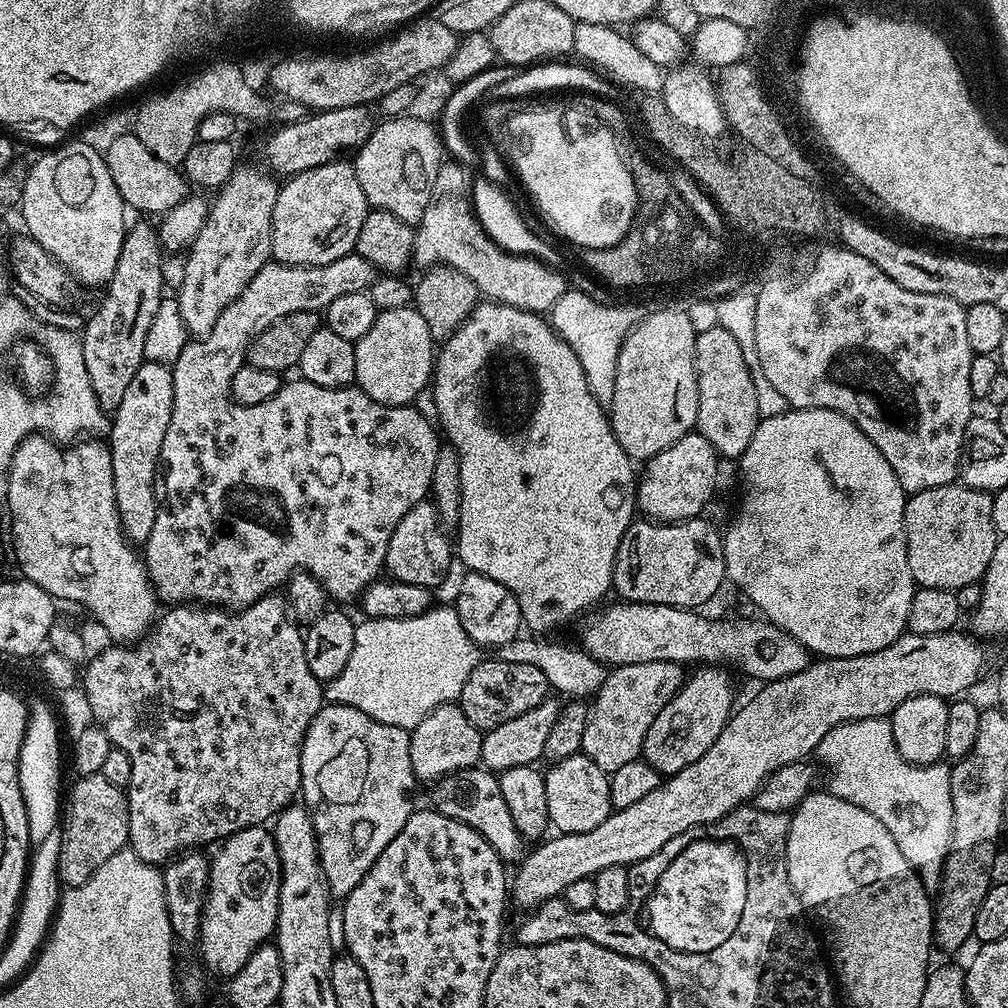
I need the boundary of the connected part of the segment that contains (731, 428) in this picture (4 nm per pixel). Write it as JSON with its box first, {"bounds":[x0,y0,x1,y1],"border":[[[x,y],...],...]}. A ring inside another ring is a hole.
{"bounds":[696,326,761,457],"border":[[[717,326],[696,333],[696,377],[698,378],[696,428],[721,457],[740,457],[746,446],[750,446],[750,438],[754,438],[754,430],[759,426],[761,419],[758,414],[758,394],[754,394],[754,382],[750,382],[750,370],[746,370],[746,358],[742,358],[742,349],[731,336],[730,330],[722,330]]]}

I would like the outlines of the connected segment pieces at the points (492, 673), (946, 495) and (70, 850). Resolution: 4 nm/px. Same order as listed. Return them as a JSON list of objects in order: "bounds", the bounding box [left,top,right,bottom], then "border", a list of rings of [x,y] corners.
[{"bounds":[458,658,549,730],"border":[[[489,658],[481,659],[474,670],[468,672],[458,703],[476,728],[487,730],[502,726],[502,722],[510,722],[510,718],[518,718],[518,714],[526,714],[526,710],[534,710],[534,706],[549,699],[549,696],[546,675],[536,666]]]},{"bounds":[905,482,998,592],"border":[[[953,482],[911,493],[905,499],[906,550],[912,577],[919,587],[945,588],[955,592],[962,586],[983,581],[998,539],[992,497],[991,492]]]},{"bounds":[58,775,128,889],"border":[[[102,775],[82,776],[75,781],[72,789],[67,789],[66,799],[62,804],[62,827],[59,829],[60,849],[58,850],[58,874],[61,885],[65,889],[82,886],[102,862],[118,854],[118,850],[126,847],[128,842],[128,797],[125,789],[114,786],[114,782],[106,782]]]}]

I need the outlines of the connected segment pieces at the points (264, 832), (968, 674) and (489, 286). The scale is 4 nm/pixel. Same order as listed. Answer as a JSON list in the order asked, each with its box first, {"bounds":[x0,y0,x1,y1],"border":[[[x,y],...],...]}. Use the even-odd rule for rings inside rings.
[{"bounds":[200,827,280,978],"border":[[[267,827],[243,828],[231,833],[219,845],[216,857],[208,865],[208,893],[204,895],[204,909],[200,915],[200,956],[216,976],[231,978],[246,966],[252,952],[273,939],[280,905],[280,859],[276,839]]]},{"bounds":[510,630,988,910],"border":[[[953,630],[942,634],[905,634],[890,646],[882,650],[874,650],[874,654],[862,654],[854,658],[816,658],[809,663],[806,670],[798,670],[798,674],[790,674],[786,678],[767,681],[744,705],[737,707],[729,716],[722,734],[714,738],[714,746],[698,758],[698,762],[690,762],[678,774],[661,779],[650,794],[646,794],[639,802],[633,802],[625,808],[617,808],[601,822],[594,830],[586,830],[582,834],[562,832],[553,835],[553,840],[545,839],[537,843],[536,848],[527,853],[519,861],[520,869],[516,877],[510,880],[510,900],[523,910],[535,910],[548,900],[563,897],[566,886],[570,882],[578,882],[596,876],[606,866],[631,866],[642,858],[650,858],[670,838],[678,838],[678,834],[689,832],[692,828],[702,828],[713,824],[736,808],[747,805],[755,797],[758,789],[771,772],[787,764],[811,757],[817,746],[834,730],[851,720],[869,720],[870,718],[888,718],[892,711],[906,698],[930,694],[945,698],[960,698],[964,692],[984,672],[984,663],[988,656],[975,635],[967,631]]]},{"bounds":[412,162,566,313],"border":[[[457,162],[441,164],[444,172],[439,169],[438,178],[434,178],[436,200],[430,198],[426,214],[422,214],[420,223],[414,228],[416,237],[412,264],[420,270],[437,266],[453,268],[466,274],[466,278],[474,282],[477,293],[489,301],[527,312],[551,313],[554,302],[558,302],[566,291],[565,273],[548,268],[541,260],[533,260],[531,256],[507,252],[488,237],[472,207],[472,191],[464,192],[464,180],[460,180],[462,167],[463,164]]]}]

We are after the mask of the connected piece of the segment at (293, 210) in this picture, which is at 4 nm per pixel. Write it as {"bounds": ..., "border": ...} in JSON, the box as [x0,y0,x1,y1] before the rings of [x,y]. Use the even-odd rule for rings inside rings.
{"bounds":[272,158,370,266],"border":[[[337,158],[322,166],[307,168],[280,184],[272,215],[272,260],[275,263],[322,266],[355,249],[358,230],[362,230],[370,205],[366,194],[362,194],[355,167],[346,161]]]}

